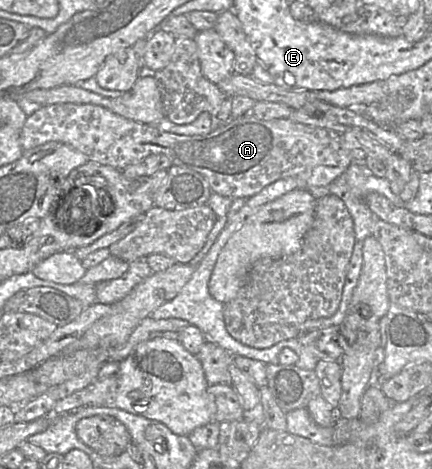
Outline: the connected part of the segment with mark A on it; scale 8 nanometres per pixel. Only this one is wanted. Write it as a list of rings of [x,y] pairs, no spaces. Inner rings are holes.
[[[57,103],[46,105],[27,116],[20,130],[20,145],[29,150],[50,141],[57,141],[80,151],[88,161],[122,170],[150,155],[165,155],[171,166],[197,171],[206,178],[211,192],[232,199],[249,198],[278,180],[295,177],[306,182],[307,187],[327,187],[350,166],[353,161],[366,157],[362,149],[353,148],[332,129],[309,126],[291,119],[262,120],[252,112],[230,120],[221,128],[204,135],[175,134],[160,130],[156,125],[125,119],[111,110],[93,104]]]

